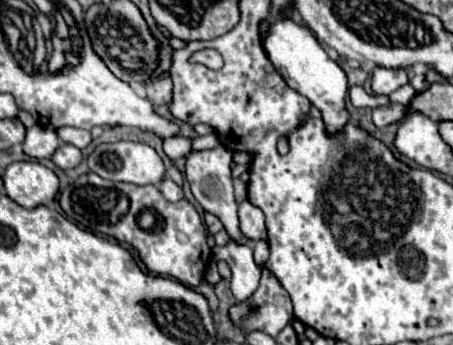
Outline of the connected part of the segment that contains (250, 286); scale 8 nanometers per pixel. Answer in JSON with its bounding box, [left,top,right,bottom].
[211,241,260,303]

